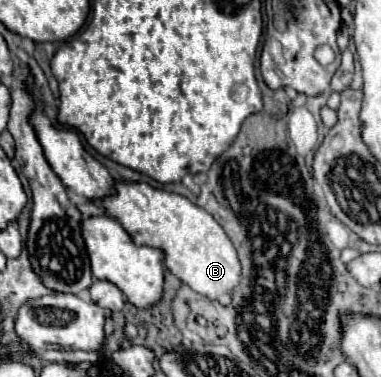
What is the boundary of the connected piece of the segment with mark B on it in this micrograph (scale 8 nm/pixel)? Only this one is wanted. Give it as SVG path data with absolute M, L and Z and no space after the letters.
M127 181L117 183L115 189L117 189L115 197L105 197L101 201L101 205L125 227L125 231L133 237L133 241L137 245L151 245L151 247L163 249L165 251L165 267L175 277L179 277L185 285L189 285L199 295L205 295L211 301L219 301L225 307L231 305L233 289L241 283L241 263L239 263L237 251L235 251L233 243L229 241L227 233L223 231L223 227L205 209L197 207L195 203L191 203L183 195L153 189L147 183L127 183Z

